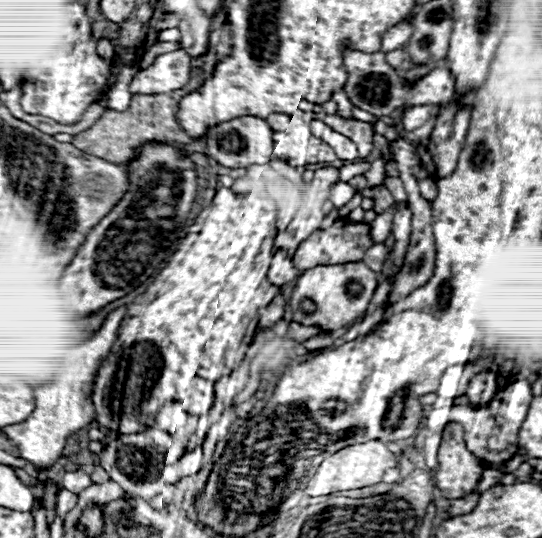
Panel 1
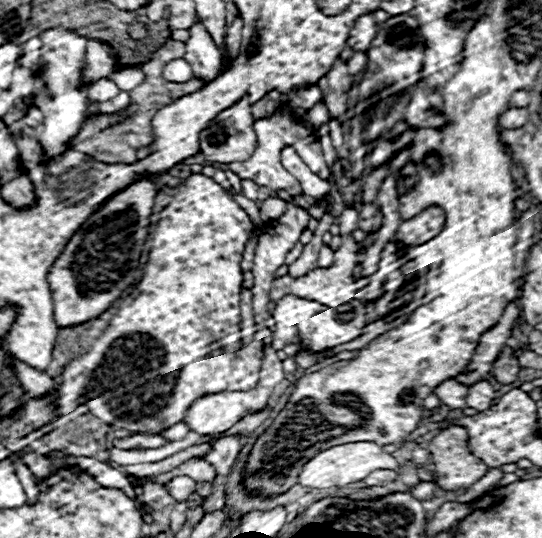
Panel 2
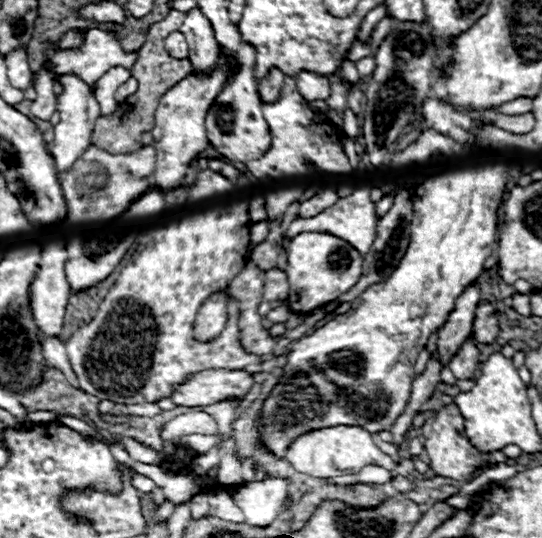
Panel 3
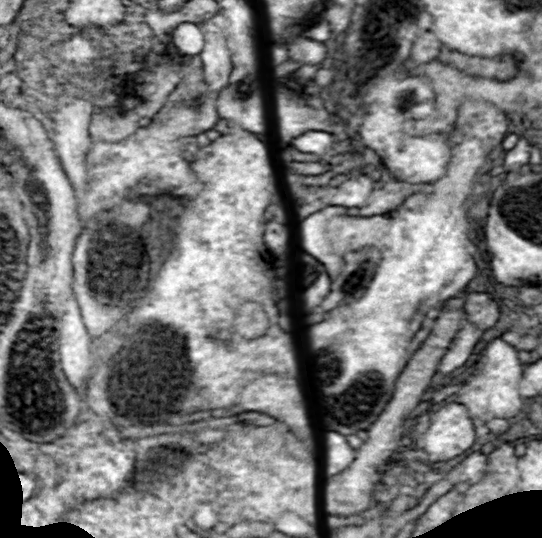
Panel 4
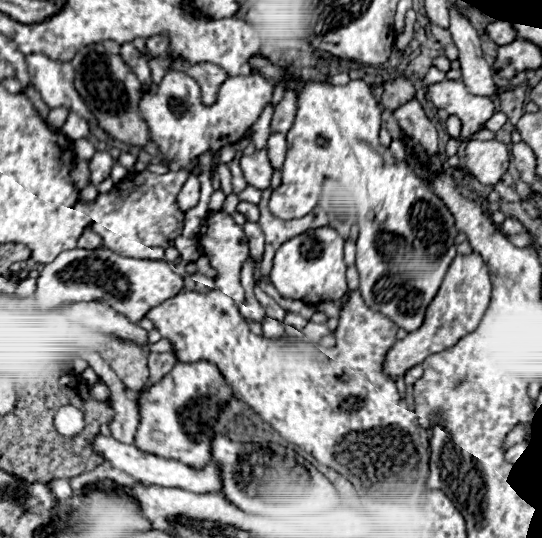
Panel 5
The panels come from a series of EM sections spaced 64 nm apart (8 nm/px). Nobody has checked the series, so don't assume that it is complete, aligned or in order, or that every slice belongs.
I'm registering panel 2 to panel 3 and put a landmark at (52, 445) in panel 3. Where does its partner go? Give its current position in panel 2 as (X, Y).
(70, 482)

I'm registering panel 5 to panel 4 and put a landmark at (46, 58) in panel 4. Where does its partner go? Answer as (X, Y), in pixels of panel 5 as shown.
(31, 444)

